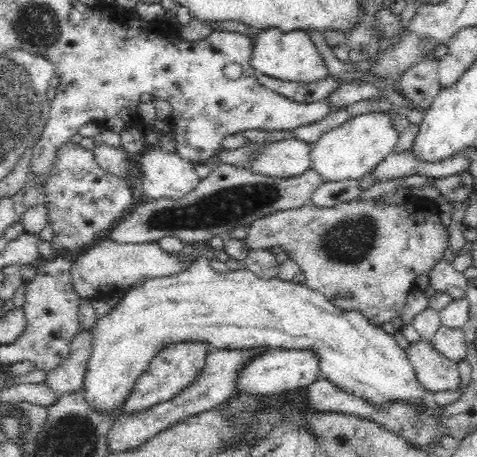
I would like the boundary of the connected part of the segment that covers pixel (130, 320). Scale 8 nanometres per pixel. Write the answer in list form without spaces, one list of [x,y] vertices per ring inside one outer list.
[[[199,256],[194,259],[188,270],[184,270],[181,273],[175,274],[171,277],[156,277],[145,281],[139,289],[137,287],[131,287],[125,297],[119,301],[119,303],[112,309],[111,313],[107,317],[101,317],[97,321],[97,325],[92,327],[93,336],[93,351],[88,361],[88,368],[84,377],[84,394],[89,407],[96,409],[103,413],[108,411],[111,413],[113,409],[122,407],[127,399],[127,395],[131,393],[134,383],[139,379],[142,373],[147,371],[148,365],[151,363],[152,358],[159,353],[160,350],[167,346],[169,343],[174,342],[206,342],[210,350],[253,350],[263,348],[264,350],[284,349],[284,350],[313,350],[319,360],[319,369],[321,369],[321,376],[319,379],[327,380],[333,384],[333,386],[339,388],[339,390],[357,398],[369,402],[375,408],[385,408],[391,404],[398,404],[399,402],[409,404],[411,408],[415,408],[417,412],[422,412],[427,406],[429,401],[431,402],[431,394],[424,389],[417,379],[414,367],[409,361],[406,350],[401,348],[393,338],[392,334],[386,333],[380,326],[373,325],[369,321],[363,318],[360,312],[343,311],[339,309],[333,302],[327,300],[321,292],[311,291],[305,284],[298,284],[291,280],[281,280],[278,277],[271,279],[258,278],[252,271],[243,267],[238,270],[227,270],[224,272],[216,272],[211,268],[209,259],[205,256]]]

